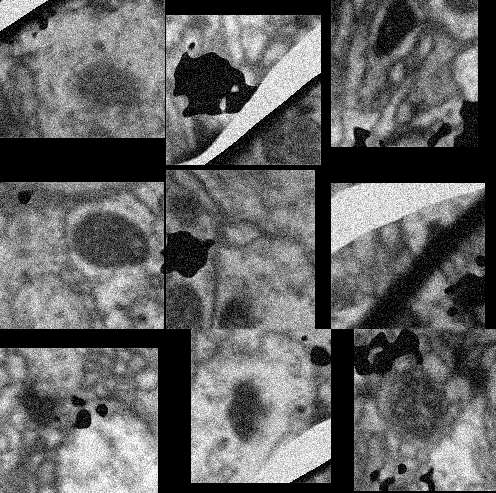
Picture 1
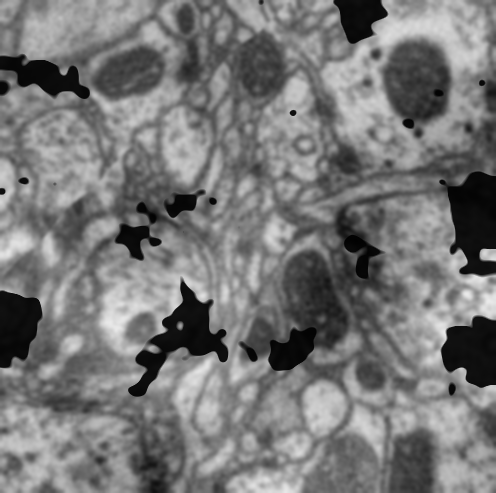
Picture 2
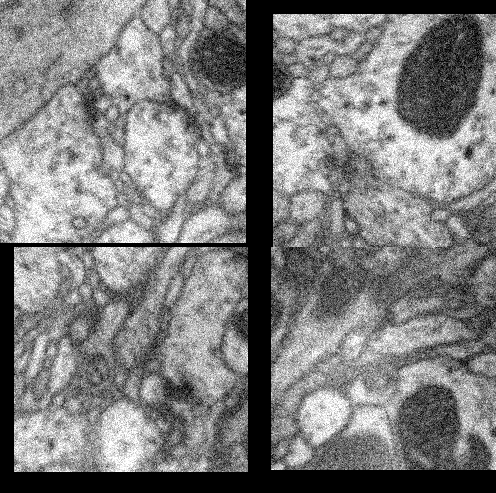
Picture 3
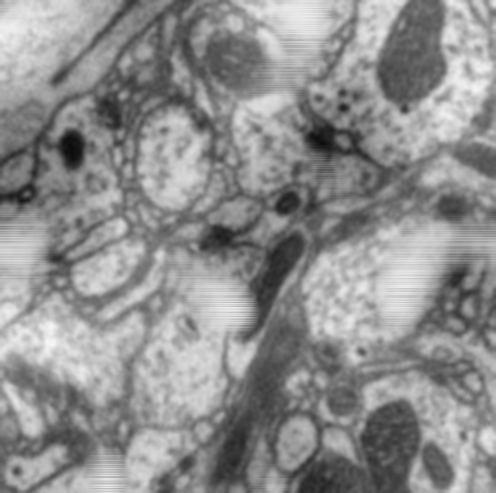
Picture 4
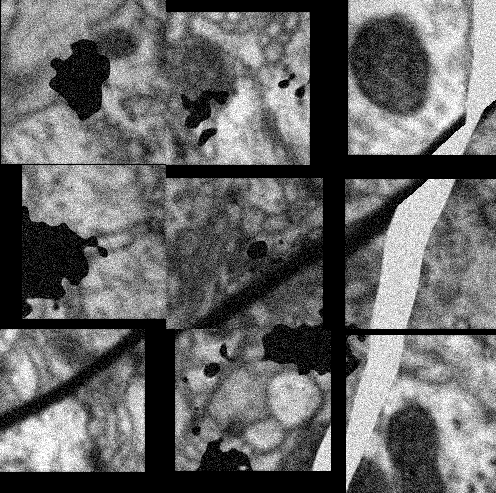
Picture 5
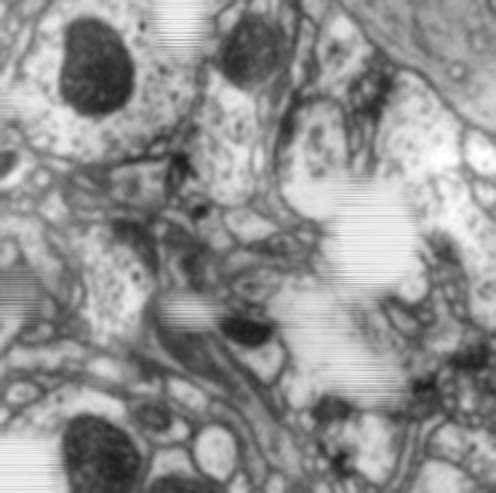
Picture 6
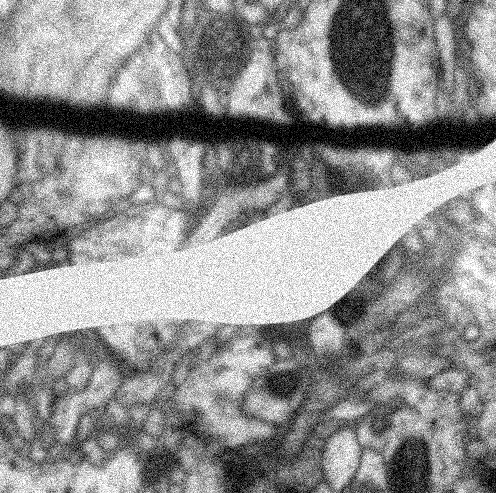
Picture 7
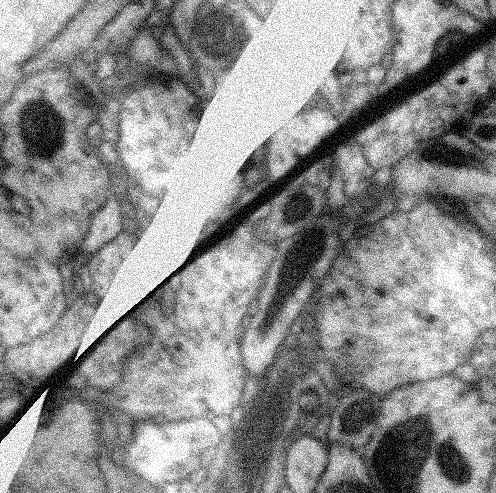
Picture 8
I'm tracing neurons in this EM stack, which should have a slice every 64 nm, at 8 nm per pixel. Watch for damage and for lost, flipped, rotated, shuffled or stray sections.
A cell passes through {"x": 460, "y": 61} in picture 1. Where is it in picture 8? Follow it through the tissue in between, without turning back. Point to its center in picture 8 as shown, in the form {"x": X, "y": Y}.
{"x": 307, "y": 459}

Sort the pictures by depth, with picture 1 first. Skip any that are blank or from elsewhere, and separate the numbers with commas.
1, 2, 5, 7, 3, 6, 4, 8

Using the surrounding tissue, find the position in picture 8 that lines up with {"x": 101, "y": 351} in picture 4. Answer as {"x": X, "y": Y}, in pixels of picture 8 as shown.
{"x": 118, "y": 348}

